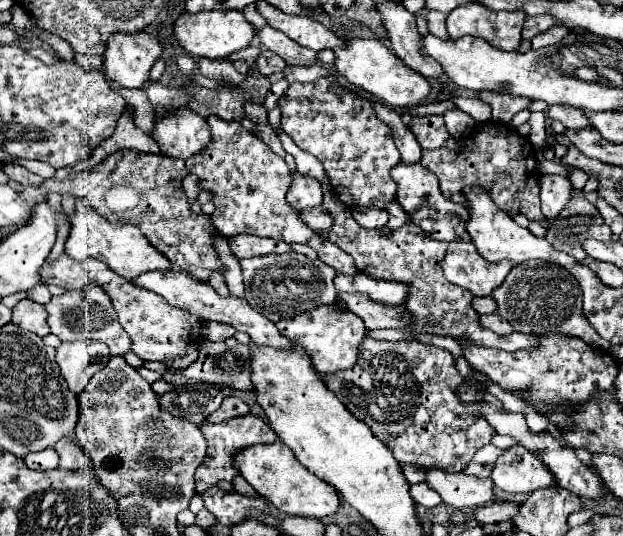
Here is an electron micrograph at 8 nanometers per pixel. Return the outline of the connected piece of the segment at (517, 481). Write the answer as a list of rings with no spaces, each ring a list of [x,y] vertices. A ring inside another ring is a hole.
[[[522,445],[508,449],[504,457],[496,461],[496,469],[490,477],[496,487],[508,493],[530,495],[536,489],[556,487],[556,477],[552,475],[552,471]]]

